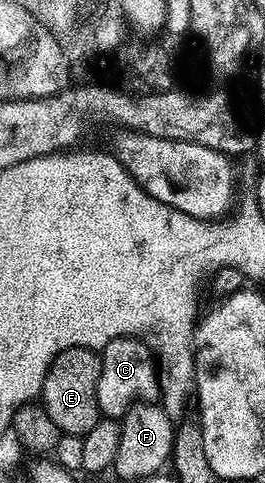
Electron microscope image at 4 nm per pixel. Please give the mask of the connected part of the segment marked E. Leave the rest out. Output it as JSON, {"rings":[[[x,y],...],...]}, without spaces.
{"rings":[[[68,348],[51,362],[43,378],[39,400],[47,414],[51,414],[51,422],[55,422],[64,435],[85,436],[102,418],[101,407],[97,404],[100,373],[101,357],[92,348]]]}

